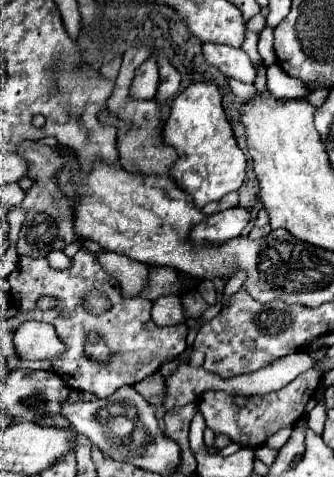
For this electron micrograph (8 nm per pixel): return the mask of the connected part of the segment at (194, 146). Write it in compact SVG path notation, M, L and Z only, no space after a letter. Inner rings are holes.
M196 82L174 98L172 114L164 126L162 136L164 136L164 142L172 146L178 154L178 160L170 168L170 174L176 182L180 182L182 174L196 164L204 164L208 170L208 176L200 184L200 188L190 192L196 208L204 208L204 204L220 200L222 196L242 186L244 170L246 170L246 156L236 144L232 126L228 124L226 114L222 110L222 96L212 82Z

